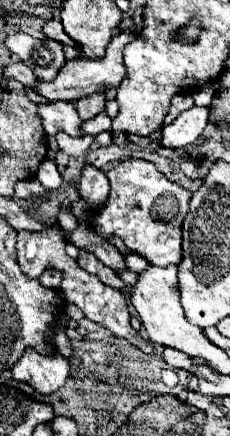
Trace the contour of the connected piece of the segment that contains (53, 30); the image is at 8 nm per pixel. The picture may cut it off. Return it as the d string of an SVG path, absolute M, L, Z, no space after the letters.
M50 19L50 21L44 25L44 35L50 37L50 39L54 39L54 41L60 41L60 43L64 43L64 45L76 47L76 41L70 41L70 37L68 37L68 33L64 31L60 19Z

